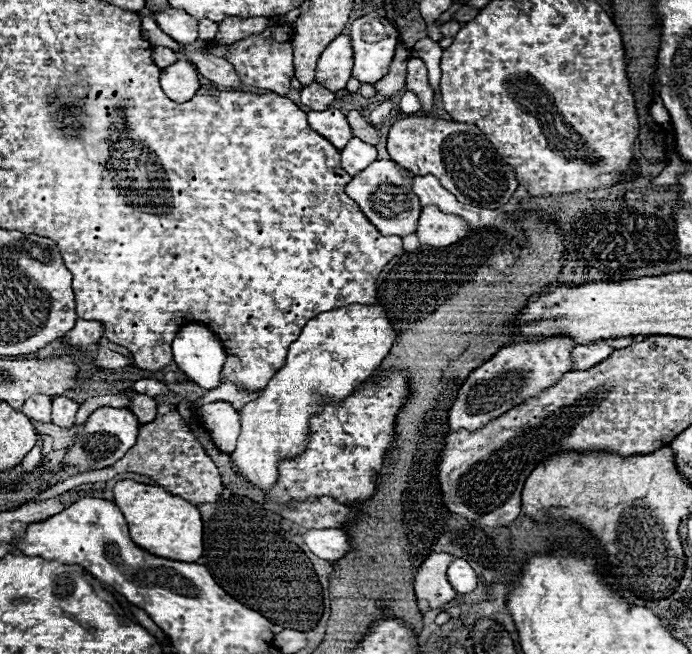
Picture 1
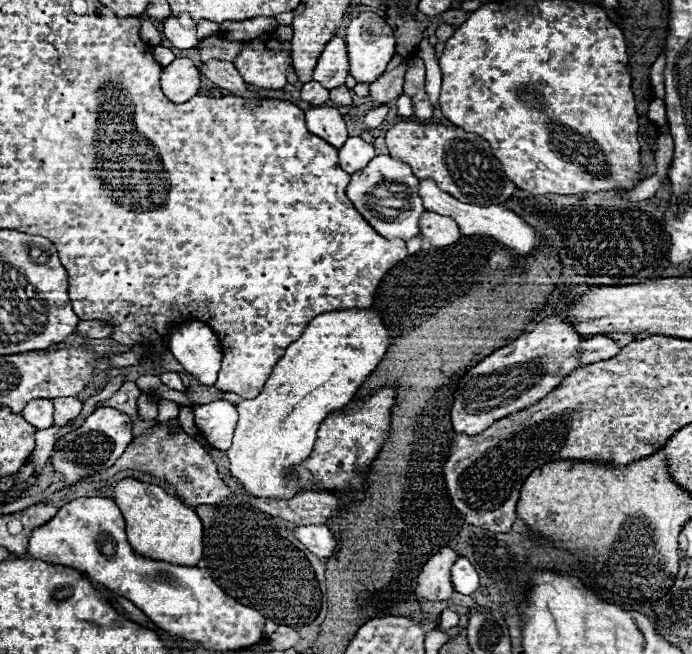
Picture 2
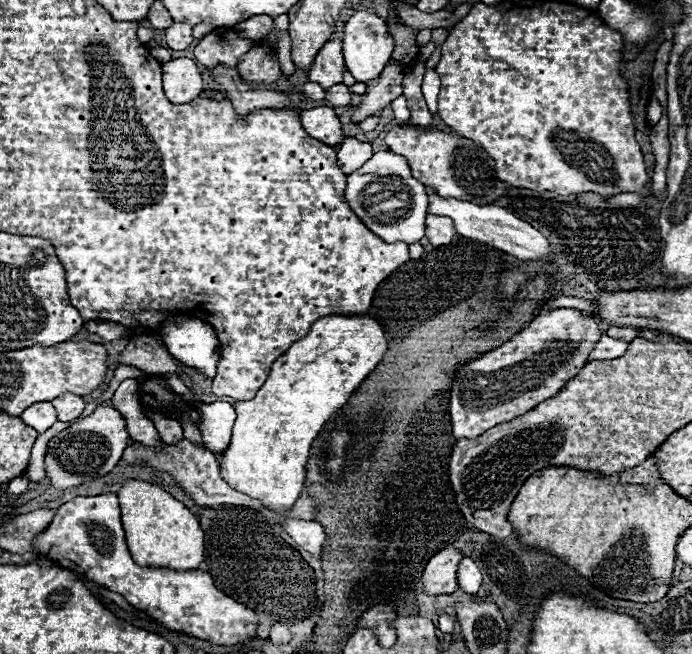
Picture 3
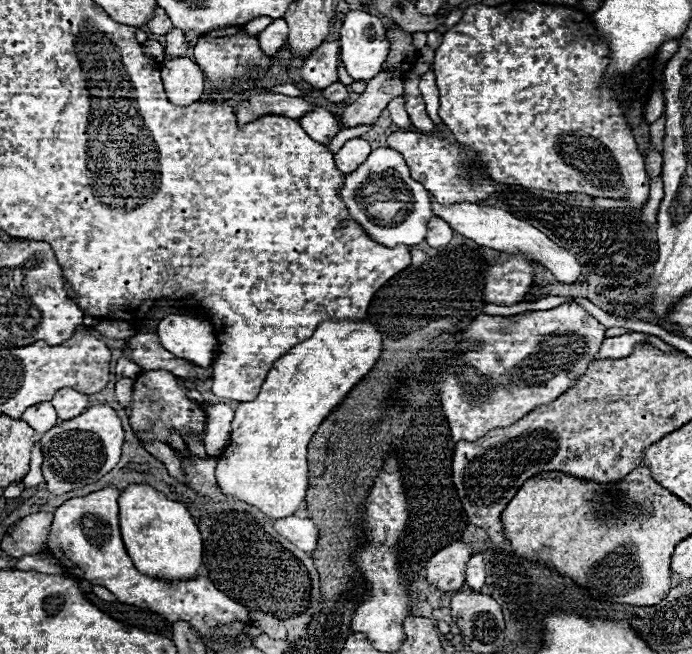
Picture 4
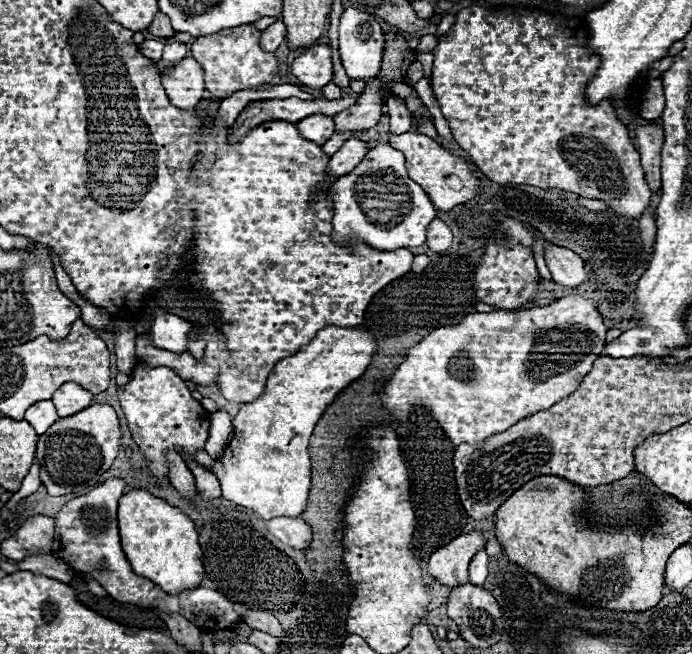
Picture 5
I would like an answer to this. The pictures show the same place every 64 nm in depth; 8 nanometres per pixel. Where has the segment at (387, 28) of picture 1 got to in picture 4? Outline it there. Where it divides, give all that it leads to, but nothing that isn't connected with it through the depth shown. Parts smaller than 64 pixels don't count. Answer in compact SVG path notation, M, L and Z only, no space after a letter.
M350 10L344 16L342 30L340 30L340 54L342 54L344 68L348 70L348 74L354 80L366 82L366 80L374 78L382 70L388 50L390 50L390 44L386 40L386 28L380 18L376 18L368 12L362 12L362 10Z

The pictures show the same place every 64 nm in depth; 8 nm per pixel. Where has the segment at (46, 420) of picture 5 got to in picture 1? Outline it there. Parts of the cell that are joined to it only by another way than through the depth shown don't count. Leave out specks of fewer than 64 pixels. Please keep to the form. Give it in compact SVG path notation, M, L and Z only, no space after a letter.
M32 396L30 400L26 400L26 404L22 406L22 414L34 422L50 422L50 410L52 410L52 398L48 396Z

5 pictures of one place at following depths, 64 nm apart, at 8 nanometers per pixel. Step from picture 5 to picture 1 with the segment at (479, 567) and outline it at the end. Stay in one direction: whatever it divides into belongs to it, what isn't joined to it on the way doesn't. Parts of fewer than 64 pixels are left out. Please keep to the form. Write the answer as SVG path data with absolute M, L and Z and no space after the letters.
M456 558L450 568L448 568L448 580L450 584L454 586L454 590L458 594L468 594L476 588L478 584L478 578L476 578L476 572L470 568L470 564L462 558Z

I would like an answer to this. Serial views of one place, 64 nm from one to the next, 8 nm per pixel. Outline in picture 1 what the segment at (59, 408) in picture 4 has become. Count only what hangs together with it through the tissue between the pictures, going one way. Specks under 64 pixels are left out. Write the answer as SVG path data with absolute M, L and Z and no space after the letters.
M66 396L54 398L54 402L52 402L52 424L58 424L62 428L72 428L78 408L80 408L80 404L76 404L72 398L66 398Z

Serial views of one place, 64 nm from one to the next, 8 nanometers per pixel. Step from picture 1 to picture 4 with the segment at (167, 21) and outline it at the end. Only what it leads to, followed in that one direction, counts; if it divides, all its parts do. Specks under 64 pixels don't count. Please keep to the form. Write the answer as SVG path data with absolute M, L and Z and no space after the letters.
M172 28L172 32L166 34L166 48L164 48L164 58L180 58L188 50L188 40L184 38L184 32L178 28Z

